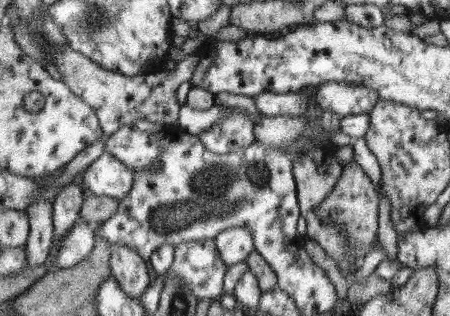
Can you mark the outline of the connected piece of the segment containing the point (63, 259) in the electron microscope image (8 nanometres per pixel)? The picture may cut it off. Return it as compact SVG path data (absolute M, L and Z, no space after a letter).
M79 222L60 245L60 250L53 263L55 263L56 268L61 269L74 267L79 264L79 261L87 258L89 252L93 251L95 244L96 234L93 226Z

